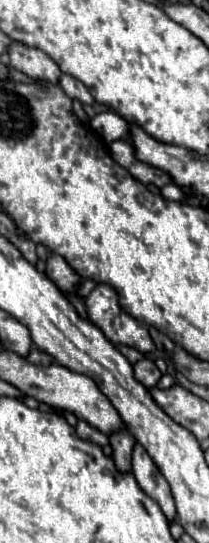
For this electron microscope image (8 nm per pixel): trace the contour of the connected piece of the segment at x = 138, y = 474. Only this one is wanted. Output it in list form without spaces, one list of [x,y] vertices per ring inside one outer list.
[[[135,443],[133,447],[133,475],[139,483],[139,487],[149,495],[155,497],[155,501],[159,503],[161,511],[165,513],[167,521],[173,523],[177,519],[177,511],[175,511],[175,503],[169,491],[169,485],[165,481],[165,477],[159,473],[157,465],[151,461],[151,457],[147,457],[147,451]]]

